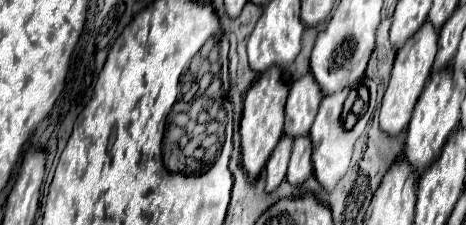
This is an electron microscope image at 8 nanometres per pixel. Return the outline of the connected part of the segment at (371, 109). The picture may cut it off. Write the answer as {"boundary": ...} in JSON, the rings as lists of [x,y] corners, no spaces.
{"boundary":[[[364,78],[363,85],[365,85],[370,93],[370,99],[368,102],[368,110],[366,113],[358,119],[357,124],[346,131],[342,127],[342,103],[348,95],[350,89],[342,89],[340,93],[334,93],[334,95],[326,95],[320,103],[320,109],[318,109],[318,115],[316,115],[316,121],[310,129],[310,139],[312,139],[312,145],[314,145],[314,151],[312,151],[312,163],[314,163],[314,177],[318,179],[318,183],[326,189],[326,191],[332,191],[336,187],[336,183],[344,177],[344,173],[348,171],[348,165],[350,165],[350,157],[352,157],[352,147],[356,143],[356,139],[362,135],[365,131],[367,124],[375,112],[377,107],[377,84],[371,79]]]}

